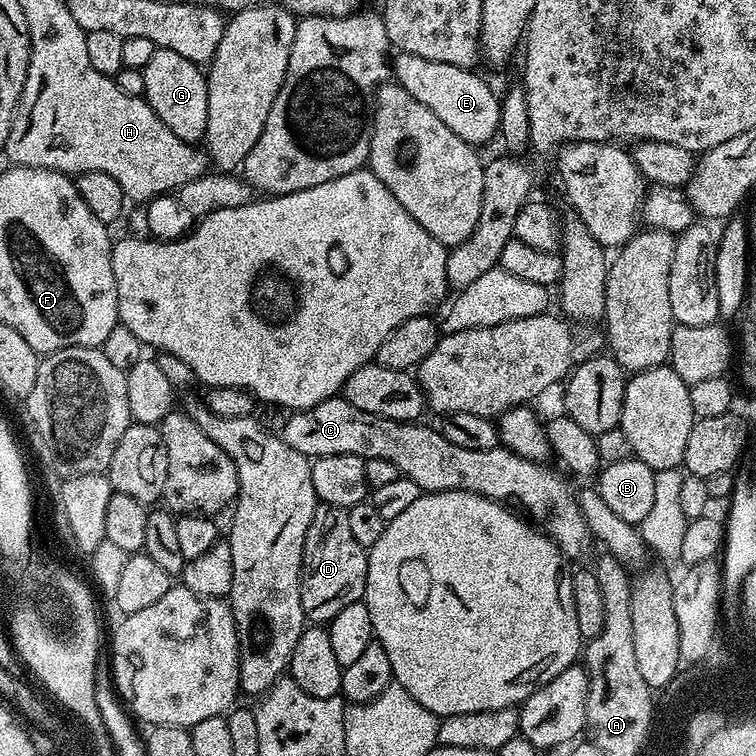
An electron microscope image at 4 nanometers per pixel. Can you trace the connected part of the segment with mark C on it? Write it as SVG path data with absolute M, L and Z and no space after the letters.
M333 398L318 402L318 406L301 408L293 411L292 416L284 424L282 439L285 444L294 446L298 454L309 458L325 456L326 454L354 454L365 460L370 458L386 458L386 462L394 462L401 476L410 478L419 486L421 493L429 492L473 492L478 498L486 497L496 500L502 506L507 506L517 513L523 514L545 536L552 537L565 557L580 556L588 548L590 533L588 523L580 509L577 493L555 472L547 468L547 463L530 458L522 458L503 446L490 450L466 450L466 446L454 446L450 438L446 438L435 427L427 428L424 422L409 422L407 420L391 420L378 414L366 414L366 410L358 410L358 406L350 406L343 398Z

